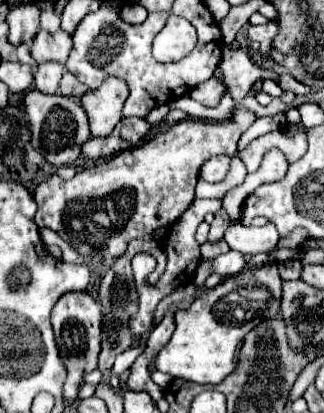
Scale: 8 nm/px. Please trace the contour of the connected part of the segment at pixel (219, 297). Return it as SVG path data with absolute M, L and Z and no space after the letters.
M276 262L262 266L262 268L254 268L250 272L250 286L258 286L258 288L266 288L268 298L266 302L254 302L246 296L238 296L244 292L238 292L238 288L246 288L244 282L238 276L230 276L226 278L222 284L218 284L212 290L202 292L188 310L182 310L176 314L176 330L170 338L170 342L158 352L156 356L156 370L170 374L172 378L184 378L196 384L220 384L236 366L236 352L238 352L238 344L242 342L242 338L246 336L246 332L252 330L252 326L256 326L258 322L266 320L266 318L276 318L278 310L280 310L280 294L282 294L282 280L278 276L278 266Z

